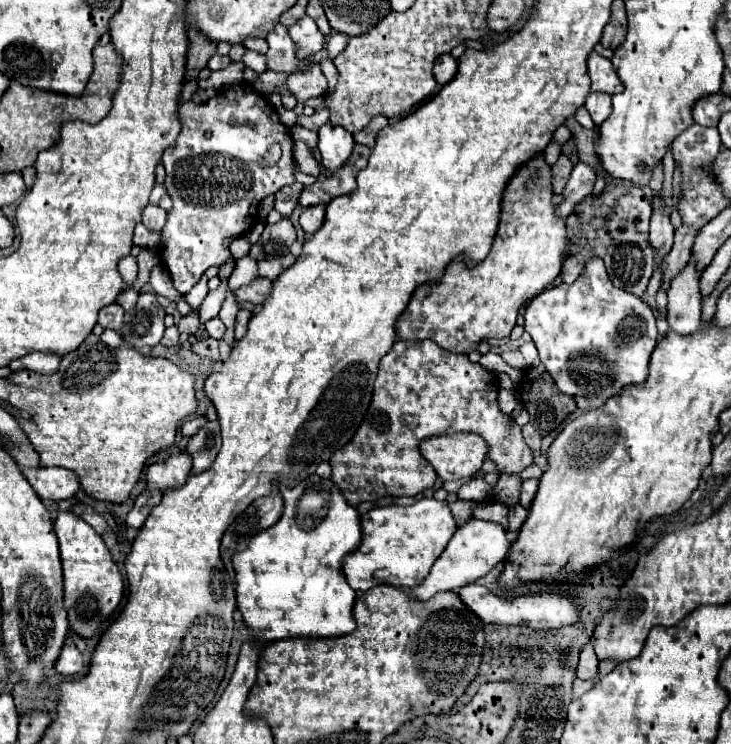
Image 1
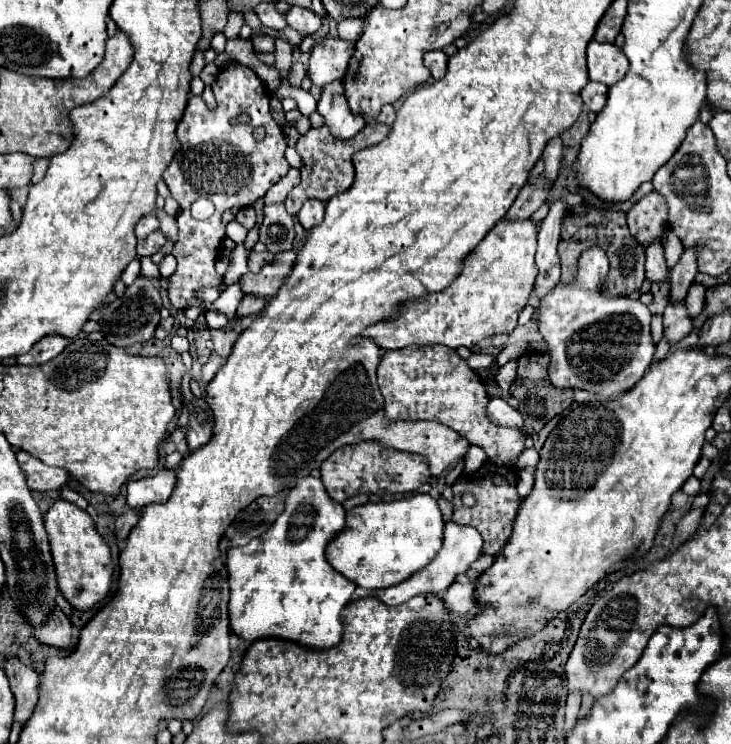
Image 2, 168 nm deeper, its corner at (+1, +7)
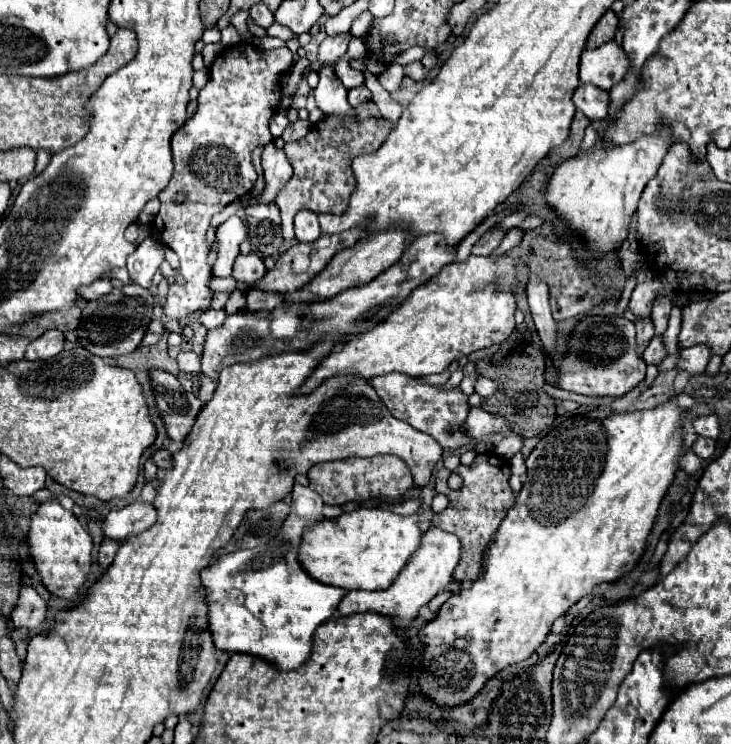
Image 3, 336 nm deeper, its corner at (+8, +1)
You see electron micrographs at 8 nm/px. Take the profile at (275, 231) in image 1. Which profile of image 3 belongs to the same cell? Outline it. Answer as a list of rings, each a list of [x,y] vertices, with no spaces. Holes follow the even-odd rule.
[[[276,203],[272,205],[248,205],[246,209],[246,227],[248,241],[252,249],[262,255],[278,255],[282,245],[282,229],[280,229],[280,211]]]

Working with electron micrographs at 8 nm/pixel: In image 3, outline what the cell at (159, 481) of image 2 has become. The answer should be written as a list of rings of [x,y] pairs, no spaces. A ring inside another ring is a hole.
[[[134,501],[120,511],[110,511],[104,521],[104,535],[116,541],[124,541],[130,535],[136,535],[156,521],[156,507],[146,501]]]

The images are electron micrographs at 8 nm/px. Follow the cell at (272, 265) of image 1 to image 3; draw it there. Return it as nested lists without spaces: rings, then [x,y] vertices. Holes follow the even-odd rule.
[[[250,253],[250,255],[238,255],[236,263],[234,263],[234,279],[242,285],[250,285],[254,281],[258,281],[262,275],[266,273],[266,267],[260,259],[258,253]]]

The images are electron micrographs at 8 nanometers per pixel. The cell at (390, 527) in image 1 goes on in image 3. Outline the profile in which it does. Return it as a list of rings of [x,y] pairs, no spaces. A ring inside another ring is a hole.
[[[360,506],[352,513],[316,523],[304,535],[298,559],[302,567],[320,583],[336,585],[346,591],[388,589],[406,567],[422,543],[418,513],[398,515],[388,508]]]

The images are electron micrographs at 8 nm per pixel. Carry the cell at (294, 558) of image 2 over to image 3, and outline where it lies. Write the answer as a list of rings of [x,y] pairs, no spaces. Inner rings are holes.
[[[295,483],[292,490],[292,502],[290,515],[282,523],[276,537],[272,537],[262,551],[246,549],[246,551],[234,551],[220,555],[212,567],[206,567],[202,571],[202,585],[208,591],[208,617],[210,617],[210,629],[214,637],[214,645],[218,649],[230,651],[230,653],[248,653],[256,657],[264,657],[270,663],[276,663],[280,669],[298,669],[302,663],[310,659],[312,653],[312,637],[320,623],[334,617],[338,611],[338,603],[346,595],[342,587],[332,587],[326,583],[320,583],[312,579],[306,569],[298,561],[298,551],[302,545],[304,531],[308,531],[314,523],[320,523],[324,519],[324,502],[320,495],[309,486]]]

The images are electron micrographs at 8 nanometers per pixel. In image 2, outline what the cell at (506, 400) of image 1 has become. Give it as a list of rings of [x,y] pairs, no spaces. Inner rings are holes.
[[[491,399],[487,405],[487,417],[491,423],[499,425],[499,427],[515,427],[515,429],[523,429],[523,415],[513,409],[507,401],[503,399]]]

